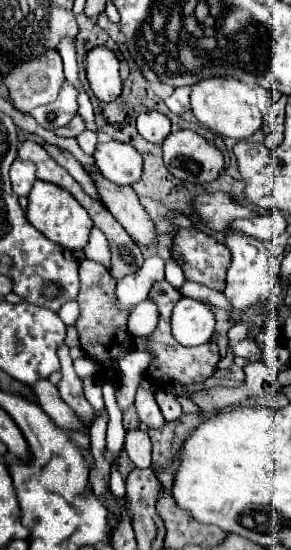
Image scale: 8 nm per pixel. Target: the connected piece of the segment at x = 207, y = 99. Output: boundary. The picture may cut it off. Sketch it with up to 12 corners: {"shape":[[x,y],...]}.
{"shape":[[233,77],[195,83],[201,125],[249,139],[263,117],[255,91]]}

